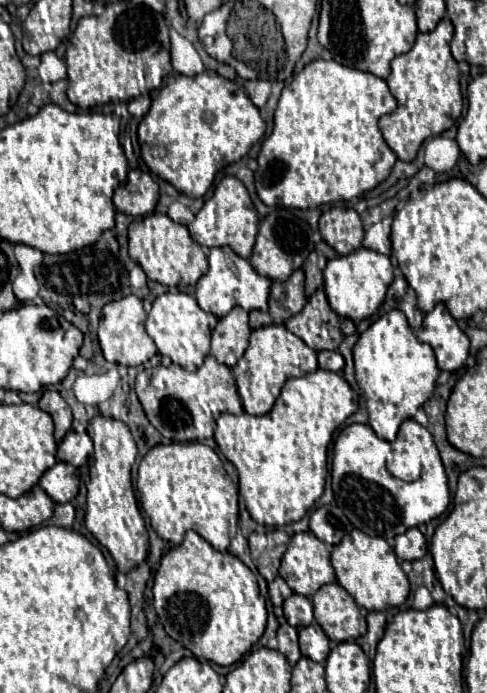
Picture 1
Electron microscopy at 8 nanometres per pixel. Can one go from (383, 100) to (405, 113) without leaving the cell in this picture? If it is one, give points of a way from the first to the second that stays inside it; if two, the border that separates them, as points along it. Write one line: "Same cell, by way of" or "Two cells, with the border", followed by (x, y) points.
Two cells, with the border (385, 79), (390, 92), (392, 92), (392, 96), (397, 100), (397, 108), (395, 112), (380, 118), (379, 127), (384, 135), (386, 144), (394, 151)

